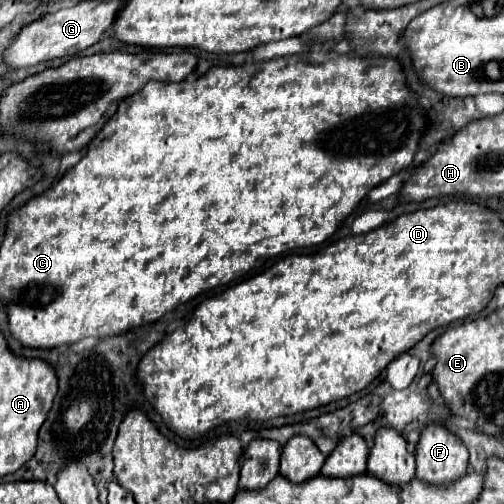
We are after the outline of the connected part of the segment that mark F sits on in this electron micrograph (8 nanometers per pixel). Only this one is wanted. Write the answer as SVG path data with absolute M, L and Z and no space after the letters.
M437 422L423 428L415 456L417 480L421 482L449 484L467 474L467 448Z

